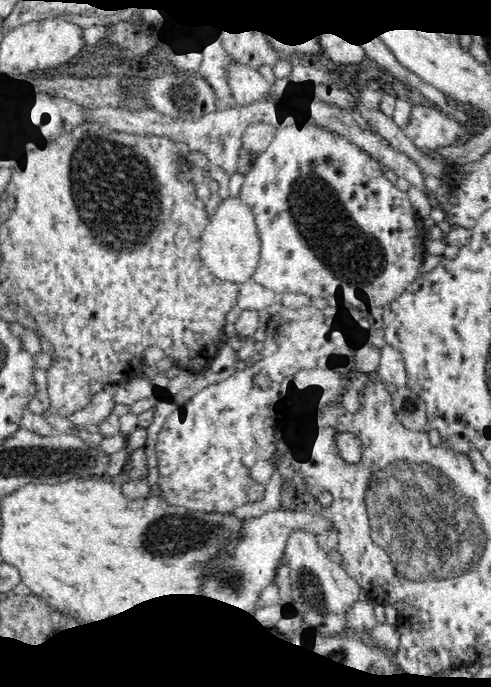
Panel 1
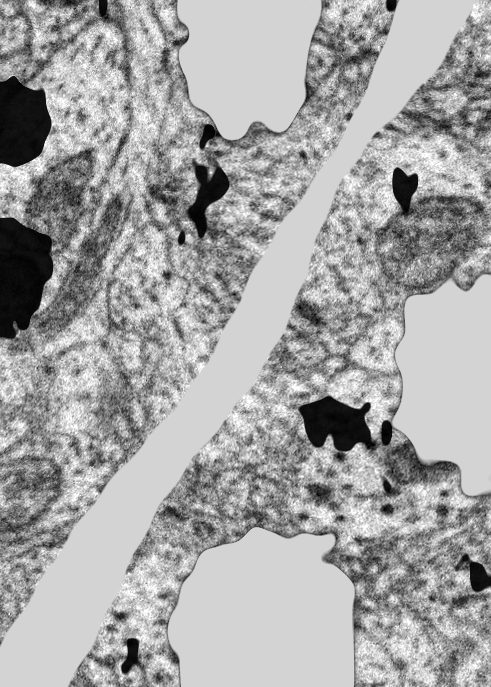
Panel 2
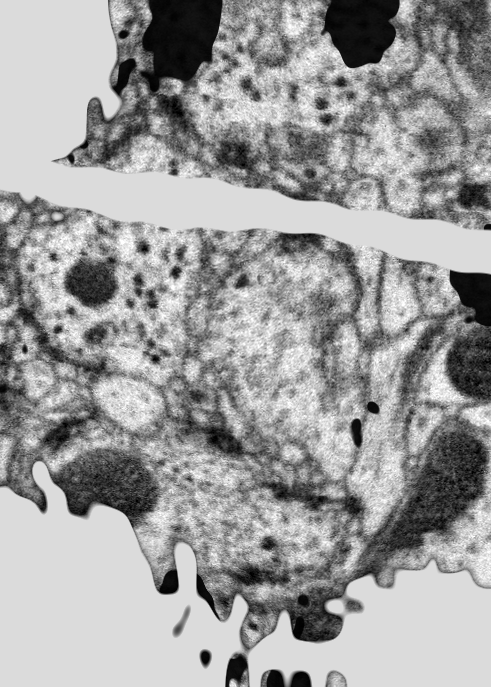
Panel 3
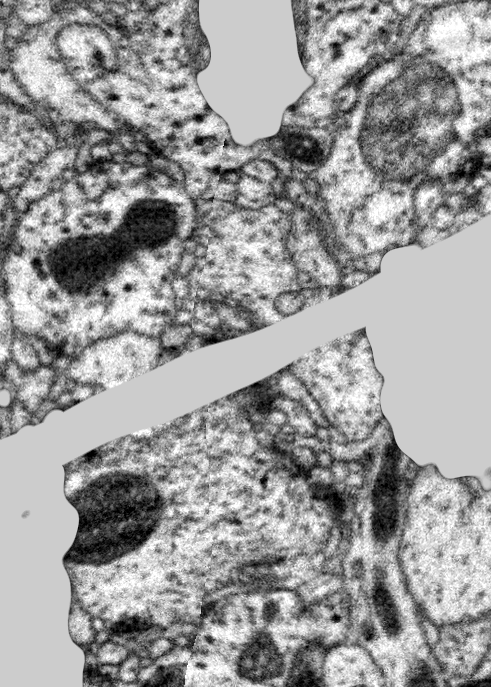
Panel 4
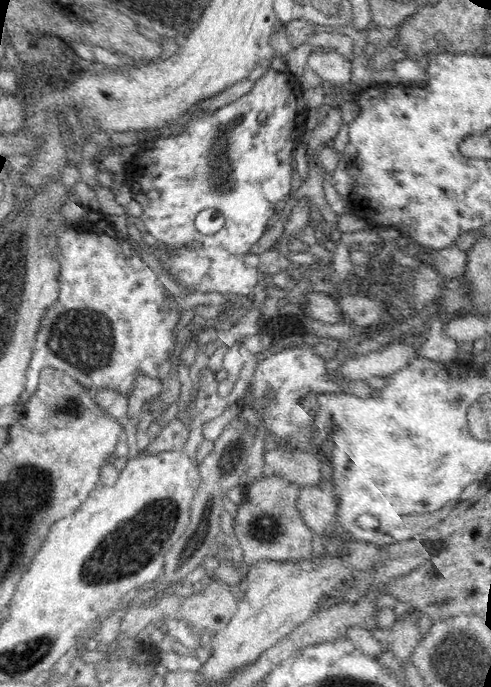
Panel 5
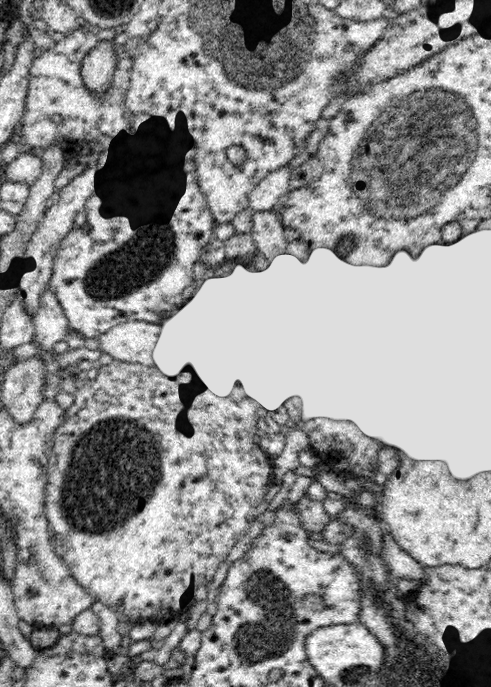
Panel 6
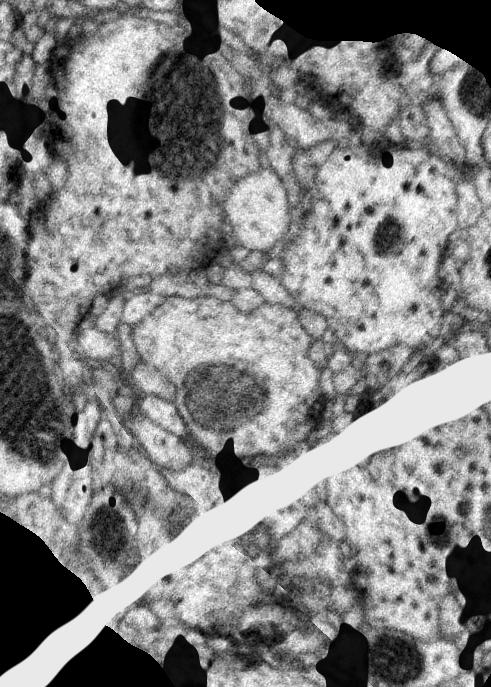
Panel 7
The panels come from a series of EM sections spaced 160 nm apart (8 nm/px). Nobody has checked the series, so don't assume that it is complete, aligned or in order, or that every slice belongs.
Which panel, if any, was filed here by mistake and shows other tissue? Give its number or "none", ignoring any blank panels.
5

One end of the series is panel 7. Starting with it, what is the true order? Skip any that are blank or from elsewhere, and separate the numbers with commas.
7, 3, 2, 4, 1, 6

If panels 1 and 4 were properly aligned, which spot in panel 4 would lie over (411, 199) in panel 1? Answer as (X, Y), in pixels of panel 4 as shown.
(82, 172)

